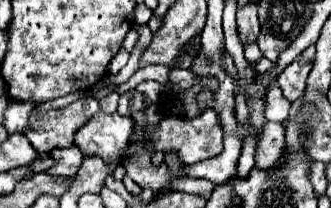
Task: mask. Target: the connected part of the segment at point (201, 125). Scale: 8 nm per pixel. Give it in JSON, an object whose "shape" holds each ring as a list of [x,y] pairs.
{"shape":[[[206,110],[194,120],[164,118],[164,122],[160,122],[152,132],[152,144],[154,144],[154,150],[160,150],[160,152],[176,150],[186,164],[196,164],[206,158],[214,158],[222,152],[222,126],[218,124],[218,114],[214,110]]]}

